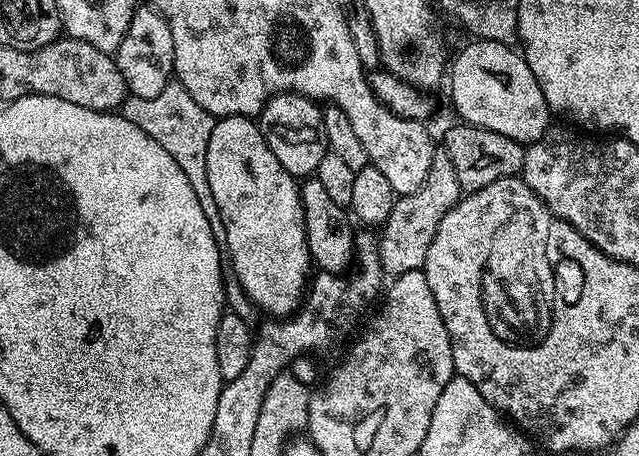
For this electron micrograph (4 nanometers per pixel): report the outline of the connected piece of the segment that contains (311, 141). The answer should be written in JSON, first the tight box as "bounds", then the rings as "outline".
{"bounds":[256,92,328,178],"outline":[[[280,92],[263,106],[261,114],[256,117],[258,129],[264,134],[272,154],[276,154],[280,166],[296,178],[313,177],[328,154],[322,114],[323,109],[308,97],[295,92]]]}

